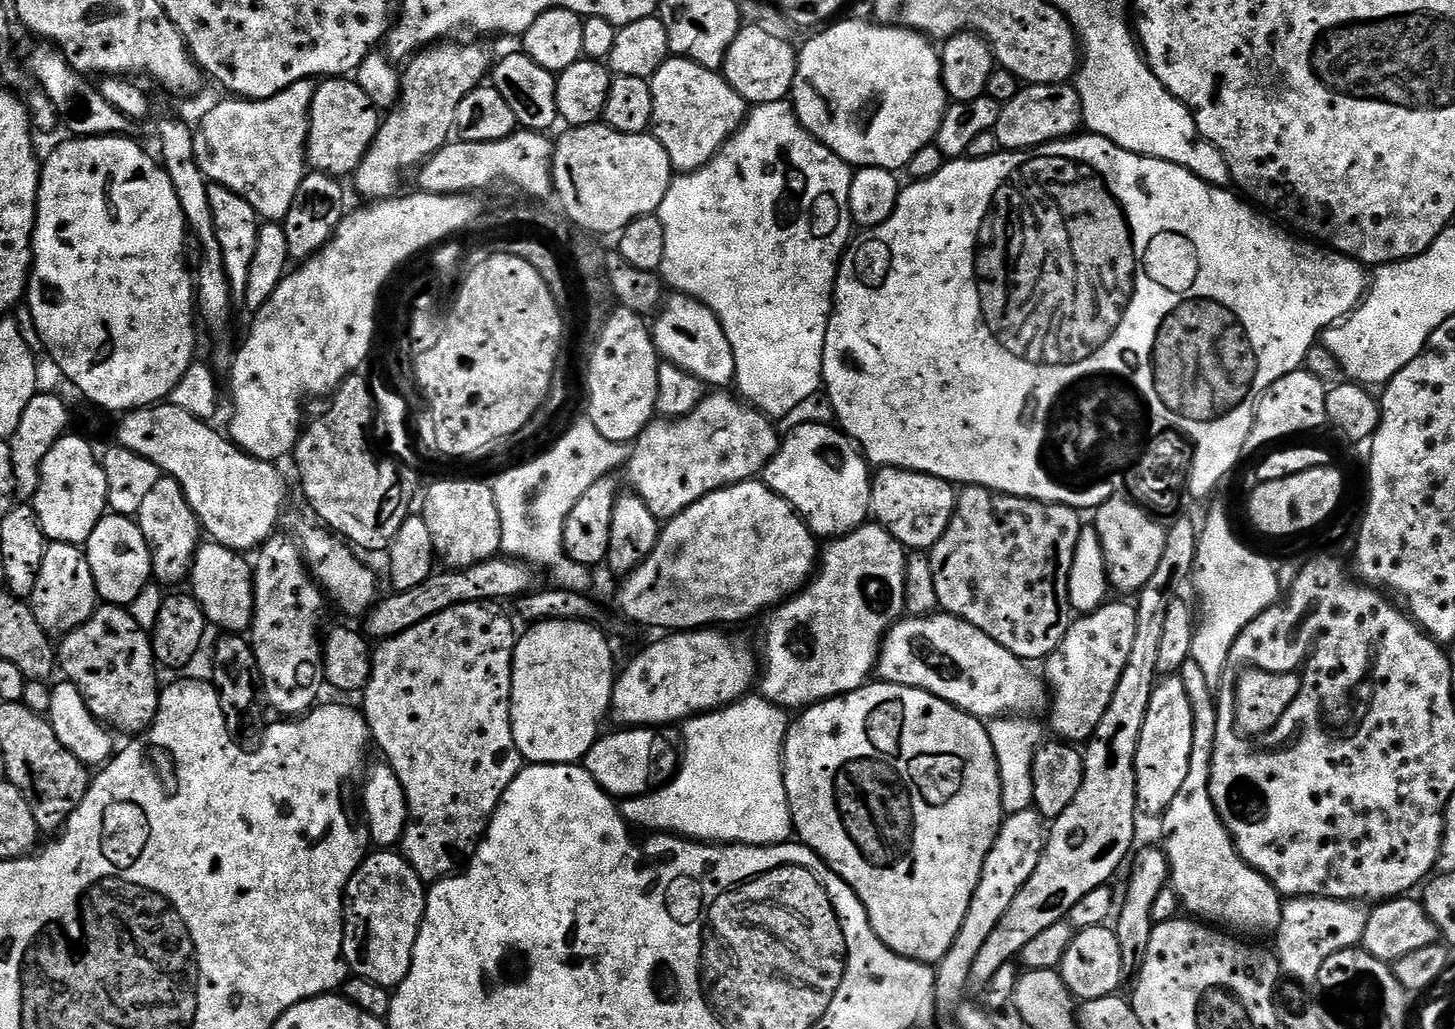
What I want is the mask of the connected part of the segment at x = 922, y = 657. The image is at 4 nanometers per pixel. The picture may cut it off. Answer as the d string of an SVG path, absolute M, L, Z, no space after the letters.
M937 614L926 618L908 616L902 618L888 633L880 645L880 658L876 661L875 675L885 684L910 686L926 690L954 707L968 712L977 720L995 720L1001 716L1039 717L1039 712L1047 713L1050 708L1050 689L1039 675L1031 672L1029 665L1020 660L1006 646L998 646L990 634L982 634L978 626L970 626L957 616Z

